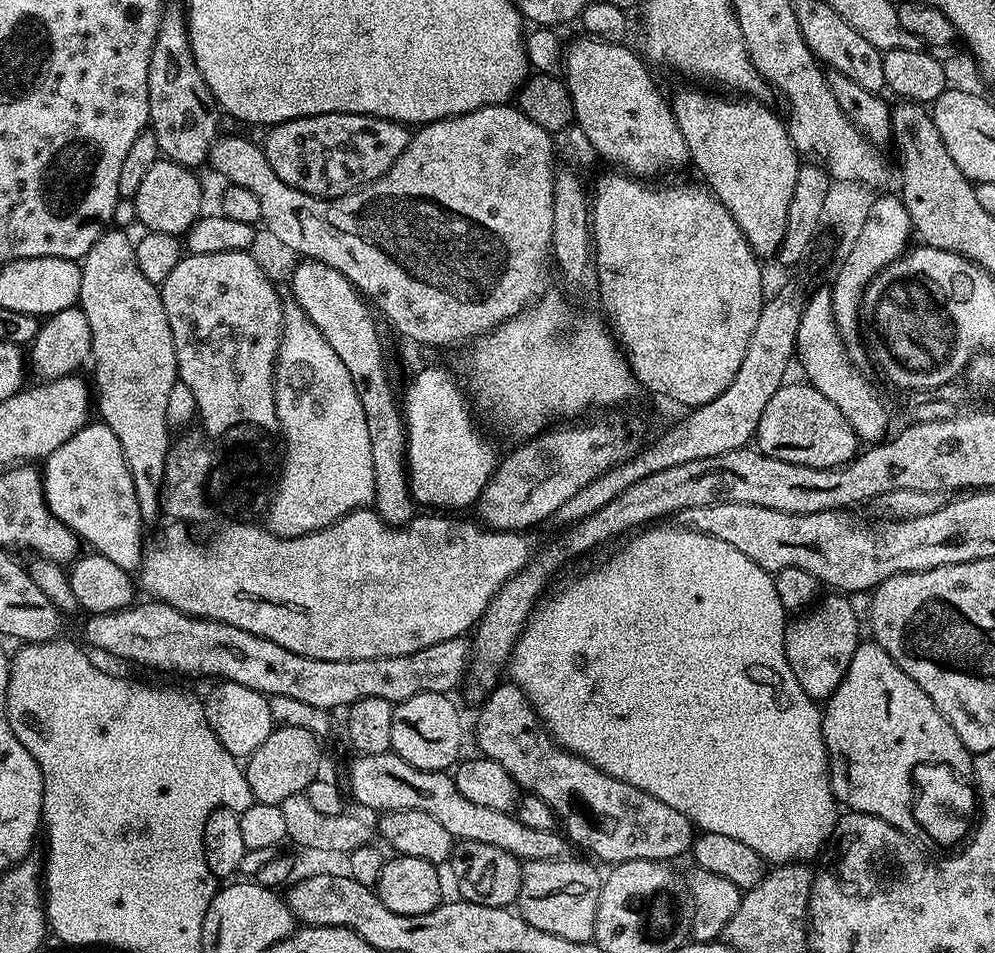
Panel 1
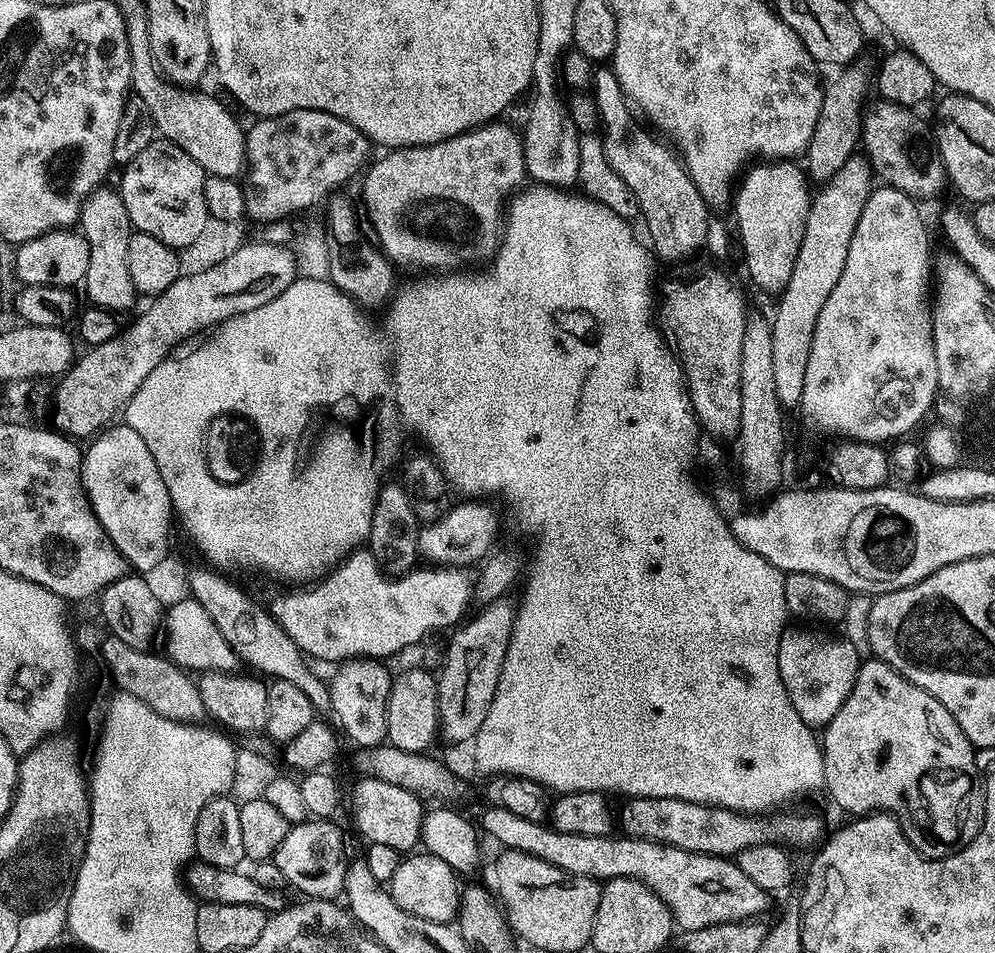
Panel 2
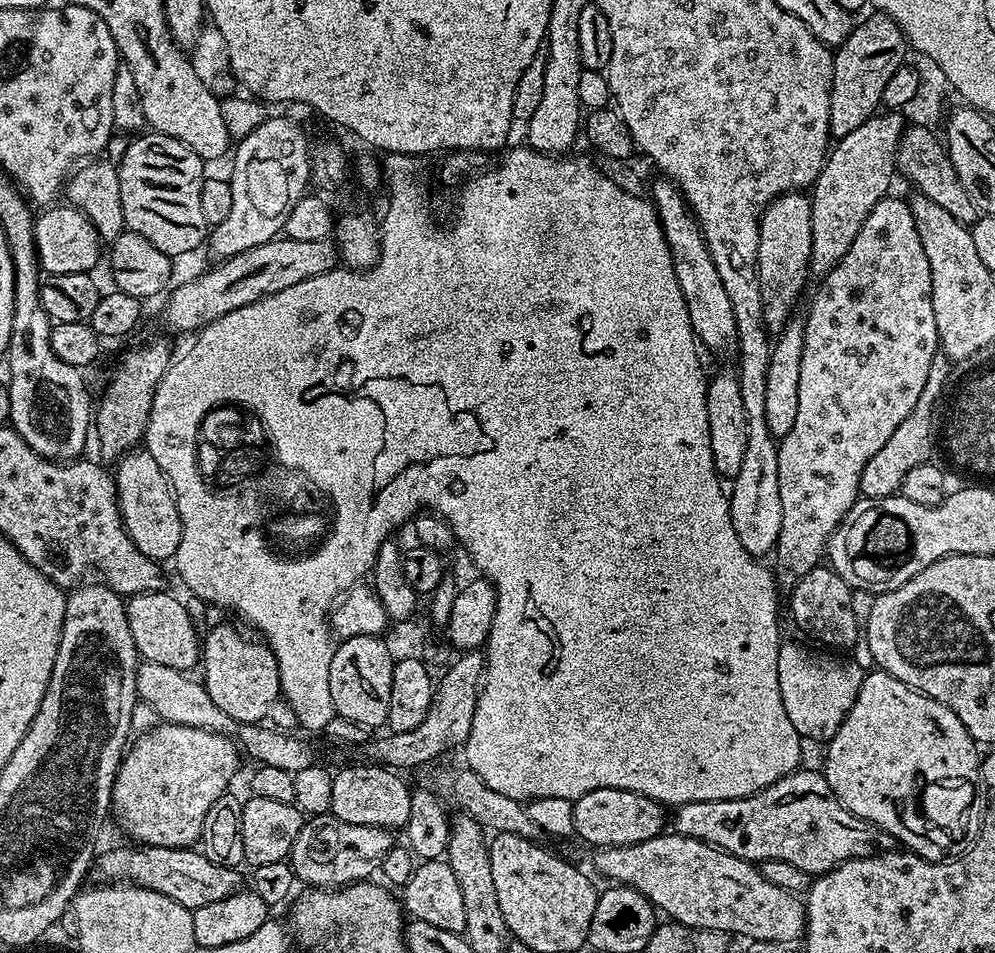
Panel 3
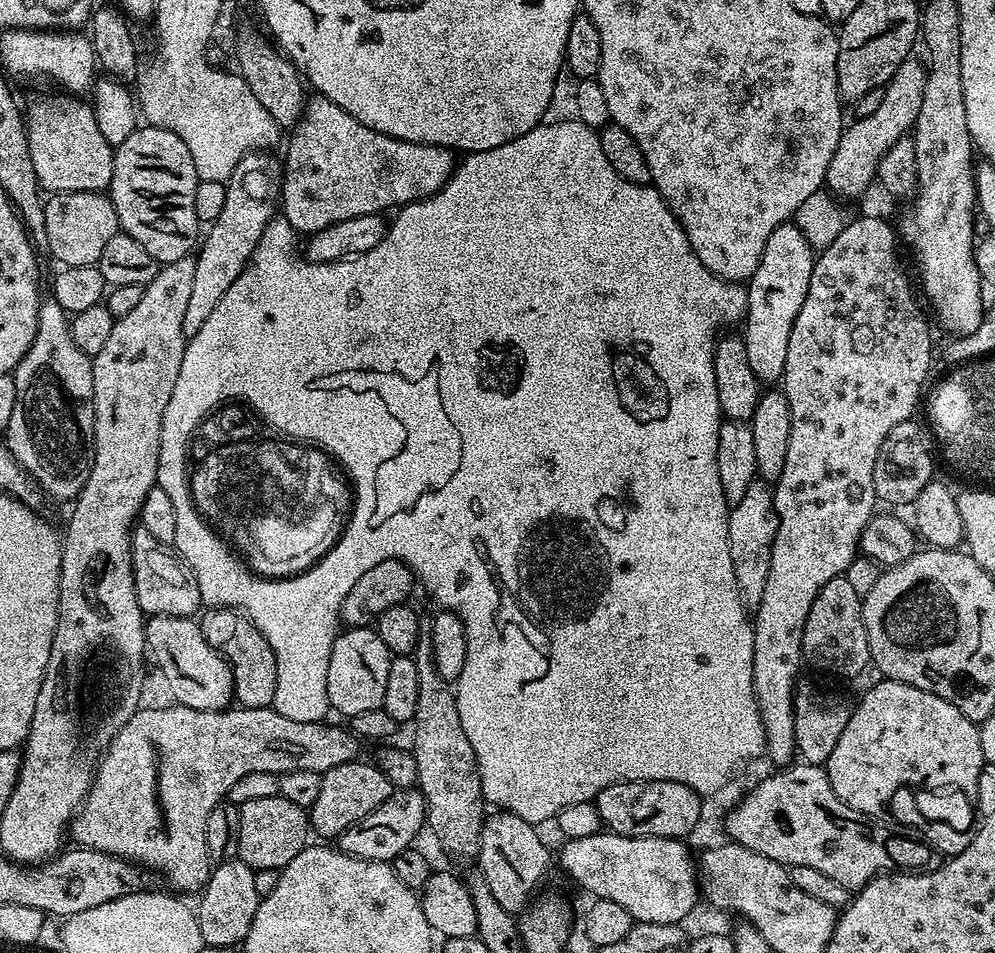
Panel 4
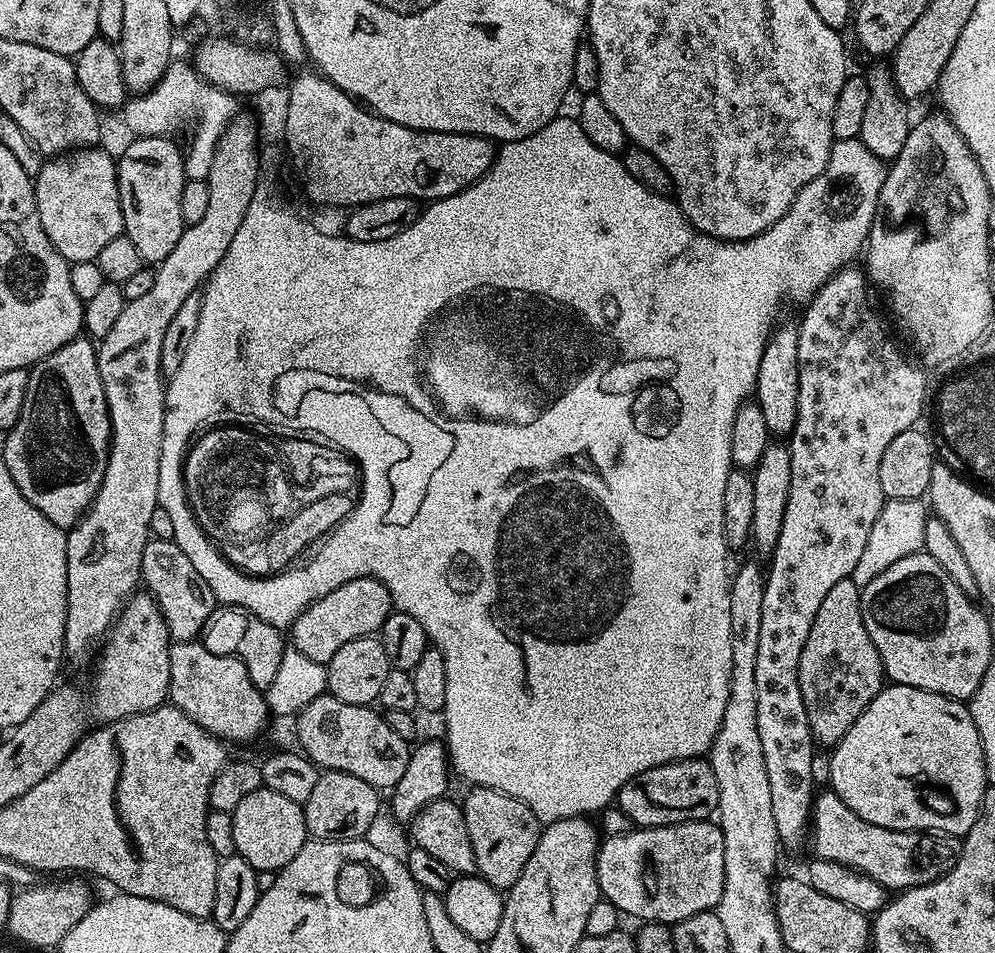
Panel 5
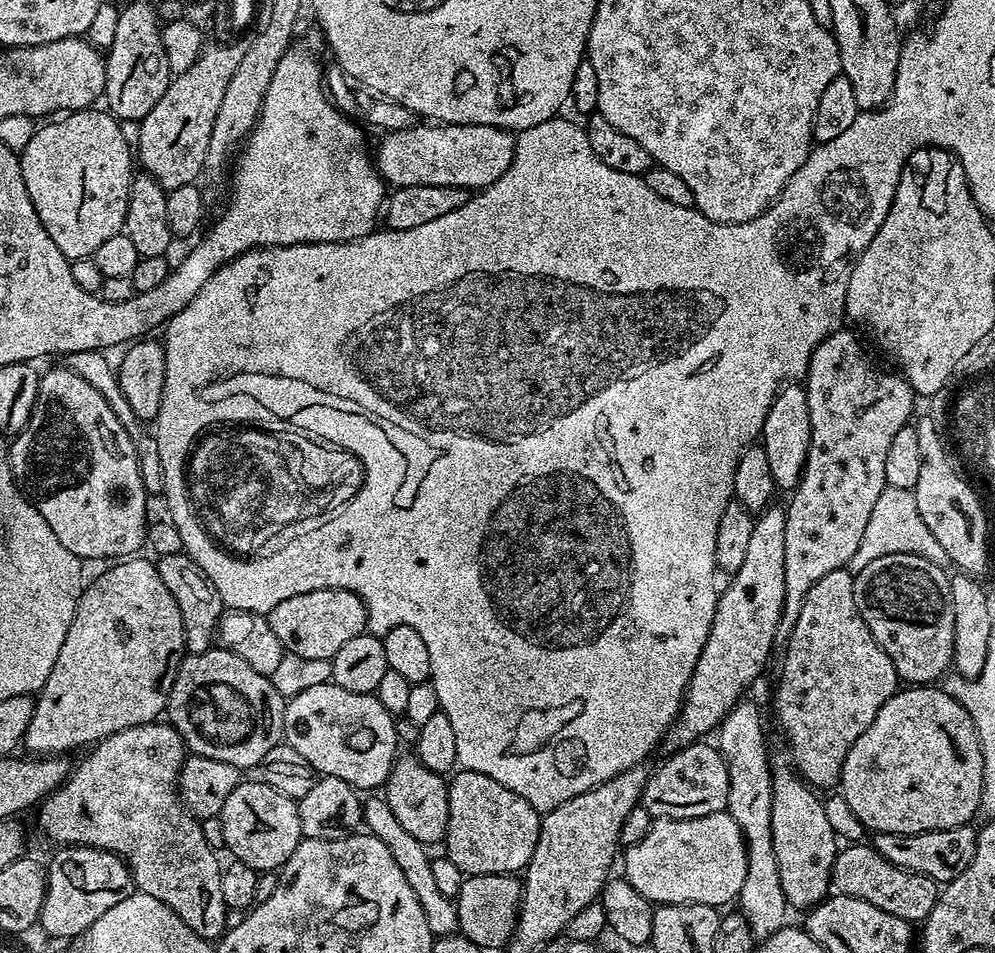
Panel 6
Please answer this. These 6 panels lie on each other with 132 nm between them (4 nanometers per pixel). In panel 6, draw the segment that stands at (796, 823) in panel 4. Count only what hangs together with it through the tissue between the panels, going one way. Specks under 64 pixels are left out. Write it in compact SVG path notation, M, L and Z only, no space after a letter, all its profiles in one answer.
M967 823L957 828L934 830L922 834L906 834L905 836L881 832L875 837L874 847L882 854L882 858L886 858L902 870L929 876L937 882L947 882L958 878L958 874L962 874L962 870L966 870L966 866L974 862L977 829L972 827L971 823Z

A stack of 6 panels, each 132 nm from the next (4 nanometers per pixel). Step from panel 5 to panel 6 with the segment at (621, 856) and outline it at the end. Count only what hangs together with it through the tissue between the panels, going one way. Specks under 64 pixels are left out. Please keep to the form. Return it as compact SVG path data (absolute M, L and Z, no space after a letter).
M727 810L723 812L715 812L714 814L706 814L702 818L686 818L685 820L657 820L653 819L650 830L646 834L646 838L642 838L642 842L637 844L629 844L623 849L622 860L624 856L624 872L623 879L630 882L630 886L634 886L634 890L638 890L638 894L642 894L642 898L646 898L653 904L659 906L661 904L705 904L711 908L719 909L720 904L728 904L739 897L742 890L742 882L746 882L746 868L748 866L748 851L746 850L746 842L742 830L738 826L738 822L734 822L734 818Z

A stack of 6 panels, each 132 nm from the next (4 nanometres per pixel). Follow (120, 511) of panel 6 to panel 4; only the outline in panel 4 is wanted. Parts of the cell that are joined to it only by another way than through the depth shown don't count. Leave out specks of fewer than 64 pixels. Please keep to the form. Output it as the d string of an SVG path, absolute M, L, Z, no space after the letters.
M41 299L34 342L16 367L14 379L16 401L6 433L7 446L19 464L35 478L45 497L75 501L82 486L86 486L86 478L90 478L90 470L94 466L93 366L91 357L74 344L69 313L64 312L56 300Z

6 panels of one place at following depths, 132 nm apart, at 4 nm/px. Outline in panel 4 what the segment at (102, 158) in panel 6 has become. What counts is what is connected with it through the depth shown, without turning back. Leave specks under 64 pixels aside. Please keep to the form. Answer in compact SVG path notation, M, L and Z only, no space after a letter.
M57 192L47 197L44 206L46 218L46 248L66 268L99 265L102 250L110 238L120 231L118 214L111 199L104 192Z

